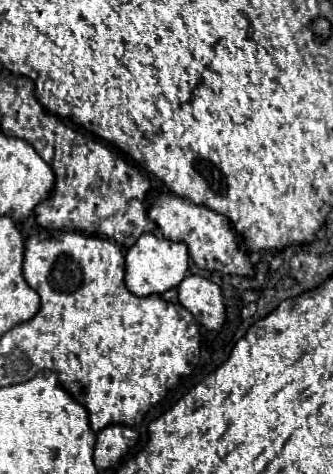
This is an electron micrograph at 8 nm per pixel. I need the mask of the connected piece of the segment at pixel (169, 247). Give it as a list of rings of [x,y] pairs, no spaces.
[[[144,233],[126,253],[126,287],[142,297],[142,295],[162,295],[174,287],[186,277],[188,273],[188,249],[184,243],[174,243],[158,233]]]

